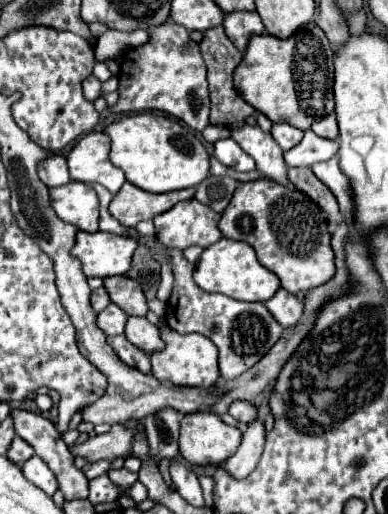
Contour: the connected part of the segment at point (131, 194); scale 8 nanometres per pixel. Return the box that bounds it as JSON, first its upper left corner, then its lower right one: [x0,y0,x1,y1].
[109,182,195,226]

